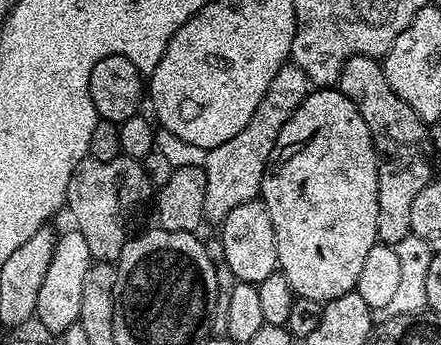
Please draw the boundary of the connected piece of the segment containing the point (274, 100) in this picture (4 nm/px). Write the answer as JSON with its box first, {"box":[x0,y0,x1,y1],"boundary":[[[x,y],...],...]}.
{"box":[203,61,310,225],"boundary":[[[289,61],[274,73],[274,81],[270,81],[270,89],[266,89],[266,97],[262,97],[254,117],[230,141],[222,141],[222,145],[207,148],[208,156],[203,165],[206,173],[206,209],[205,220],[210,224],[219,225],[230,213],[230,209],[242,205],[242,201],[257,198],[262,185],[262,177],[268,168],[274,145],[278,141],[278,133],[282,133],[282,125],[290,121],[292,114],[306,101],[310,84],[306,73]]]}

